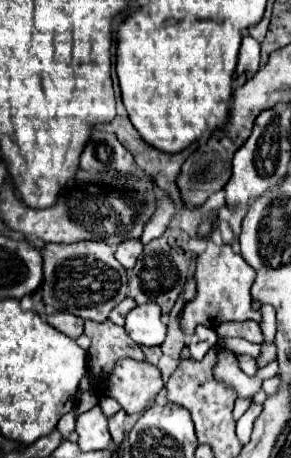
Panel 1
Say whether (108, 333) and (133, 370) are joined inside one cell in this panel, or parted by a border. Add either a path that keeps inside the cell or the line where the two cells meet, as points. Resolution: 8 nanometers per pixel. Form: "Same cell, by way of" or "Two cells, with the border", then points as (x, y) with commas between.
Two cells, with the border (103, 395), (105, 383), (109, 379), (110, 372), (113, 372), (118, 360), (130, 357), (134, 360), (145, 361)

